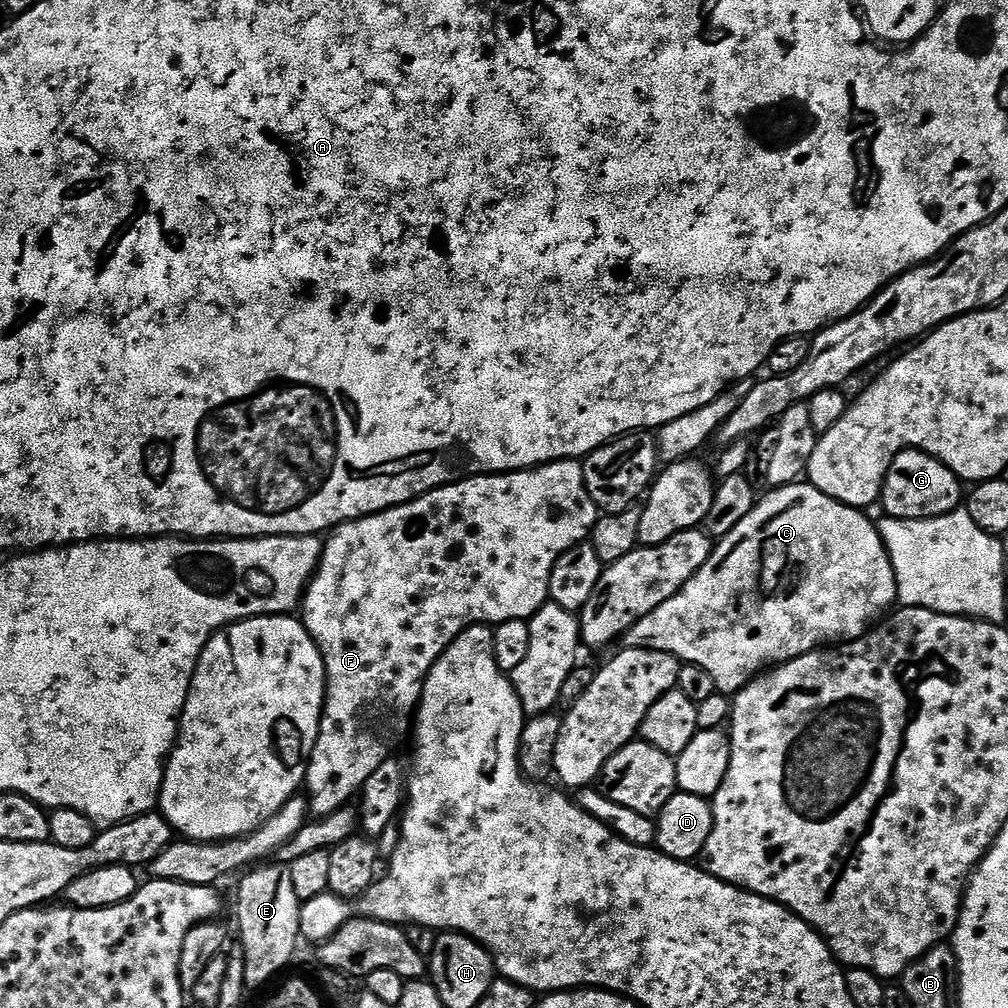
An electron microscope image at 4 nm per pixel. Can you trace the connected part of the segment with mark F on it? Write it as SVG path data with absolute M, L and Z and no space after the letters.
M555 460L552 464L541 464L539 468L526 468L523 472L502 472L494 476L469 476L462 480L457 480L451 484L444 484L441 488L433 488L431 492L424 496L419 496L417 500L411 500L405 504L395 504L393 508L388 508L385 512L375 512L373 516L359 516L356 520L346 520L343 524L336 525L331 529L330 535L324 540L324 553L320 555L320 565L316 567L316 572L312 579L308 581L308 586L302 601L302 623L304 629L310 634L310 638L318 646L320 657L324 660L324 679L326 681L326 691L324 693L324 714L320 718L320 733L318 734L318 742L312 751L312 758L308 762L308 774L306 777L306 799L313 817L319 818L334 814L334 810L345 807L349 803L348 800L357 795L360 789L364 787L366 778L370 778L370 774L374 774L374 770L378 770L378 766L382 766L382 762L386 762L393 755L392 752L400 743L409 739L410 733L414 728L414 717L416 707L420 705L420 695L424 689L424 679L430 674L430 670L436 665L436 660L459 636L464 633L466 628L472 627L474 624L487 624L495 626L502 622L510 622L511 620L527 620L530 621L532 616L544 604L549 603L550 597L550 570L554 570L554 562L558 562L558 558L562 558L562 554L570 551L572 547L585 543L592 535L592 527L596 525L598 519L598 511L595 502L590 498L590 493L586 490L586 481L583 478L583 466L580 460Z

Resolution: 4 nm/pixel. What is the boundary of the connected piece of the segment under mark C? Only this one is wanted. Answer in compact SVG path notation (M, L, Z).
M807 482L787 484L784 488L771 489L767 494L769 496L761 495L757 499L750 514L746 514L746 518L742 518L742 522L738 522L738 526L734 526L730 534L719 537L708 561L685 582L682 590L674 594L674 598L662 602L662 606L658 606L653 612L646 614L646 618L634 622L634 626L628 628L622 637L624 648L645 648L651 652L669 652L671 656L675 656L684 664L702 666L702 670L706 670L706 674L714 678L717 693L735 694L741 688L746 687L753 678L773 666L782 665L788 660L817 651L821 646L832 646L837 642L857 640L859 636L869 631L870 625L877 619L875 616L879 612L887 613L893 607L891 604L897 603L896 575L892 569L888 551L884 548L884 540L880 537L880 529L864 517L867 515L861 509L847 508L842 502L830 499L829 496L822 494L814 485Z

